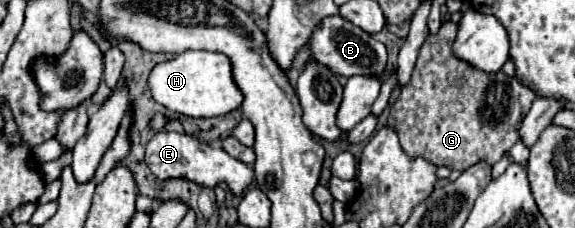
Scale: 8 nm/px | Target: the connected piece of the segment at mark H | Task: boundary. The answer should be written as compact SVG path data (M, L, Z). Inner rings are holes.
M184 51L174 59L158 63L148 77L156 103L184 117L218 117L242 105L242 93L232 81L232 67L226 55L212 51Z

